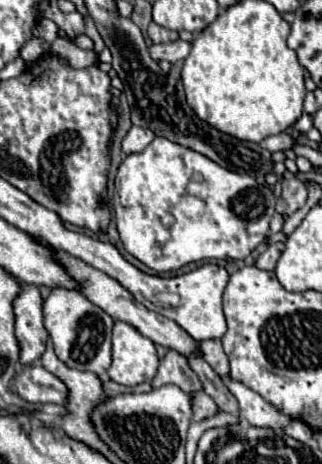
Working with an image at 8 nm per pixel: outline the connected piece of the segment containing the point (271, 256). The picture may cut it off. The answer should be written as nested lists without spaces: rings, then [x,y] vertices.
[[[272,243],[266,251],[262,251],[256,259],[256,267],[264,269],[264,271],[272,271],[276,267],[276,261],[280,259],[284,251],[284,243]]]

